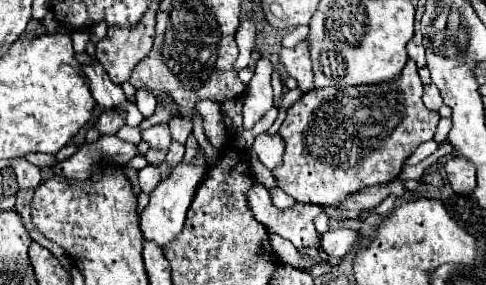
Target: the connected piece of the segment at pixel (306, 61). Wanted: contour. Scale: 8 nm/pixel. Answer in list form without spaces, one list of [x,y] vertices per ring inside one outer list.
[[[302,41],[292,49],[280,49],[280,63],[282,67],[288,71],[290,77],[294,77],[298,81],[298,89],[302,89],[303,93],[314,89],[312,83],[312,65],[310,65],[310,57],[308,57],[308,43]]]

